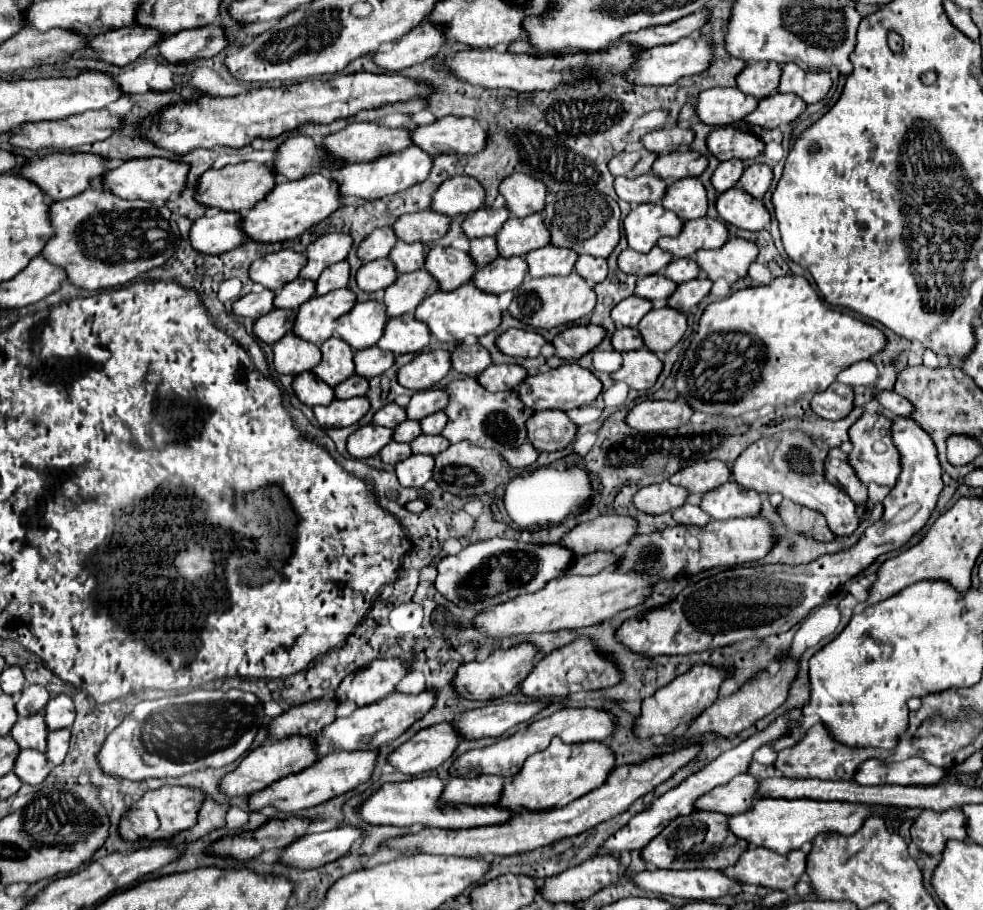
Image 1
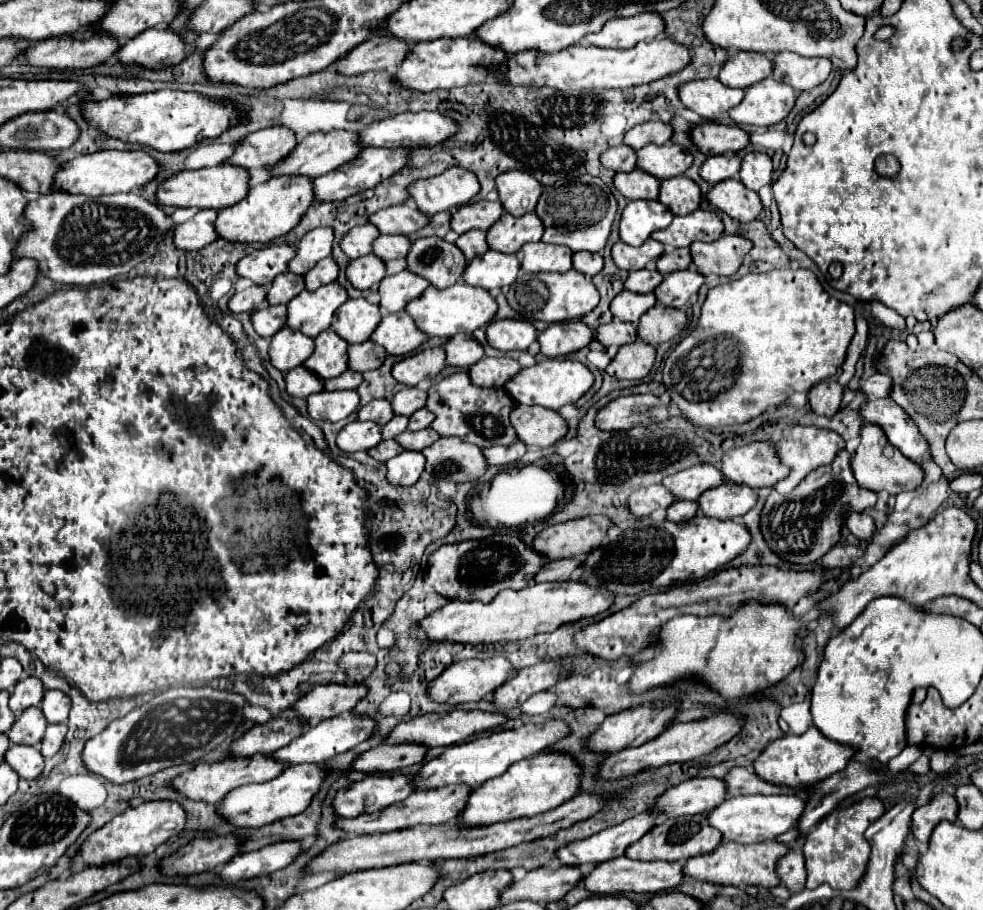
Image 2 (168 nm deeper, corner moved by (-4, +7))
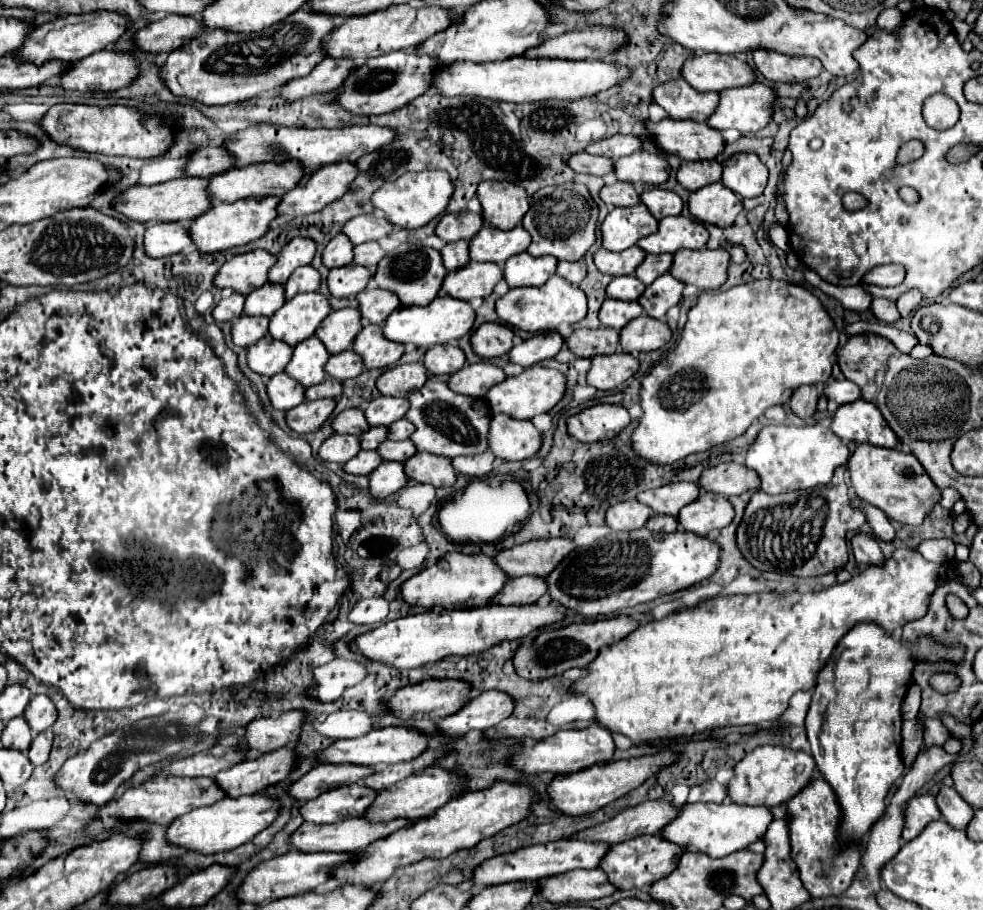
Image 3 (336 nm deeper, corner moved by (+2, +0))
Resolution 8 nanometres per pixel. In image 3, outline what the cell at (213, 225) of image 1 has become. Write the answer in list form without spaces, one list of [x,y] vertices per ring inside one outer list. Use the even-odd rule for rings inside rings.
[[[181,223],[149,225],[145,231],[145,253],[151,257],[169,257],[193,247],[189,227]]]

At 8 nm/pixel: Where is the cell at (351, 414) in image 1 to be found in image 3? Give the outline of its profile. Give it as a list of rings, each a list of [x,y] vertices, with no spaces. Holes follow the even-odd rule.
[[[317,399],[317,401],[303,401],[301,405],[287,411],[287,423],[297,433],[319,431],[323,423],[331,417],[335,409],[335,399]]]

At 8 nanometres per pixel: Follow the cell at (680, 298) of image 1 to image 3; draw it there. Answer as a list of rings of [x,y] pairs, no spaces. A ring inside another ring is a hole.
[[[665,273],[645,289],[639,303],[649,317],[661,319],[671,307],[679,305],[683,297],[683,289],[685,285],[679,283],[679,279],[675,279],[671,273]]]

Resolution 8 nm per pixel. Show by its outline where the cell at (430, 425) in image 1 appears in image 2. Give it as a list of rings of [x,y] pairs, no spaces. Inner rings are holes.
[[[419,408],[411,418],[409,418],[409,430],[423,430],[423,428],[427,428],[431,422],[433,422],[433,418],[435,418],[435,414],[433,412],[429,412],[427,408]]]

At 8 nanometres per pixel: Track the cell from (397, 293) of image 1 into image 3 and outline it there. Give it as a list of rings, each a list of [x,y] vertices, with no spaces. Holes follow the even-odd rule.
[[[365,289],[357,295],[357,299],[363,319],[377,325],[385,323],[385,319],[401,305],[401,301],[397,299],[397,295],[393,295],[393,291],[389,293],[381,289]]]

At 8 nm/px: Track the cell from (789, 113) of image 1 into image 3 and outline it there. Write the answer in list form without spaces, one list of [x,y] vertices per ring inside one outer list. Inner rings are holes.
[[[753,83],[751,87],[725,89],[719,95],[719,107],[707,121],[713,129],[735,129],[741,135],[753,135],[767,127],[773,119],[777,93],[769,85]]]

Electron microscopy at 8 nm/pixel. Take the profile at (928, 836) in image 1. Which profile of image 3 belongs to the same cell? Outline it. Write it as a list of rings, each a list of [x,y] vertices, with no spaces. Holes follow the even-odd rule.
[[[917,795],[907,803],[905,809],[905,827],[903,841],[913,841],[931,821],[941,819],[941,811],[937,811],[937,803],[933,795]]]

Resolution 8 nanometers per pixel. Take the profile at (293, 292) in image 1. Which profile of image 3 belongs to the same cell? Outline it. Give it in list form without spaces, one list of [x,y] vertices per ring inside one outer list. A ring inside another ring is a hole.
[[[265,283],[263,287],[255,289],[247,295],[245,301],[245,313],[247,315],[273,315],[273,311],[279,311],[285,303],[285,287],[275,283]]]

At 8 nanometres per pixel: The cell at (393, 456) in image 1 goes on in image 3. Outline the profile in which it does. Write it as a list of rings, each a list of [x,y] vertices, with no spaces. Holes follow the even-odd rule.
[[[359,451],[357,457],[353,457],[345,463],[345,471],[353,473],[353,475],[369,475],[381,461],[383,459],[381,459],[381,455],[377,455],[377,451]]]

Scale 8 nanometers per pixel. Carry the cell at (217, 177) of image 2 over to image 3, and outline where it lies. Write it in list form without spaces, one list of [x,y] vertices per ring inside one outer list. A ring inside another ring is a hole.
[[[181,177],[181,179],[173,179],[173,181],[165,181],[165,183],[157,183],[157,185],[135,185],[129,187],[115,203],[115,209],[119,213],[123,213],[129,219],[147,223],[153,219],[161,219],[161,221],[193,221],[197,219],[197,215],[203,215],[211,203],[209,203],[209,195],[205,195],[205,183],[209,183],[209,179],[193,179],[193,177]]]

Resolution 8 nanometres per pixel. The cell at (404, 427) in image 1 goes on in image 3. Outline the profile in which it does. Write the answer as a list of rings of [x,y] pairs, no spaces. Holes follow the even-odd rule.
[[[371,427],[365,435],[361,435],[361,449],[369,451],[369,449],[377,449],[381,445],[381,441],[387,439],[387,427]]]

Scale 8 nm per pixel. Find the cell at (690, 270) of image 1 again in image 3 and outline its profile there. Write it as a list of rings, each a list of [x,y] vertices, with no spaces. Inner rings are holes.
[[[647,255],[645,261],[637,267],[637,277],[645,283],[651,285],[657,277],[665,275],[671,269],[673,255]]]

